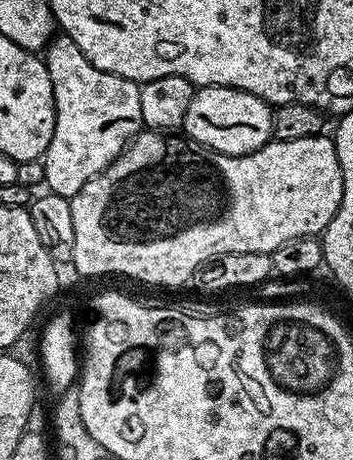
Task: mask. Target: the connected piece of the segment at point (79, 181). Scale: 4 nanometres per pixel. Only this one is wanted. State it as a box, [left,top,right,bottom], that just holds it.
[44,35,143,198]

